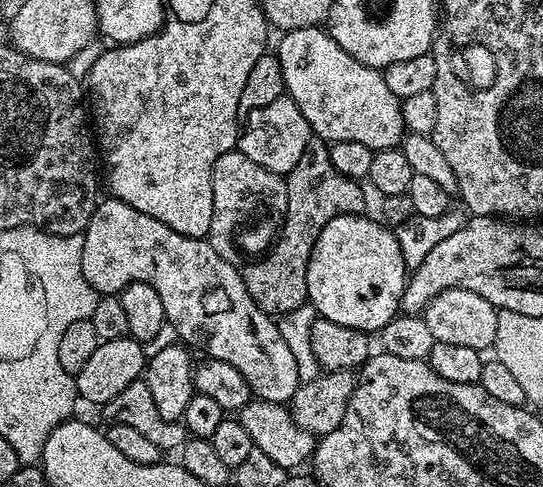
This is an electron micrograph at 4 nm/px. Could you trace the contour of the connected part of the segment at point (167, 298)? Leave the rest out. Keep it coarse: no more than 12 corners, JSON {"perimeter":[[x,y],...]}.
{"perimeter":[[100,199],[81,270],[145,282],[184,345],[287,404],[297,362],[206,239]]}

